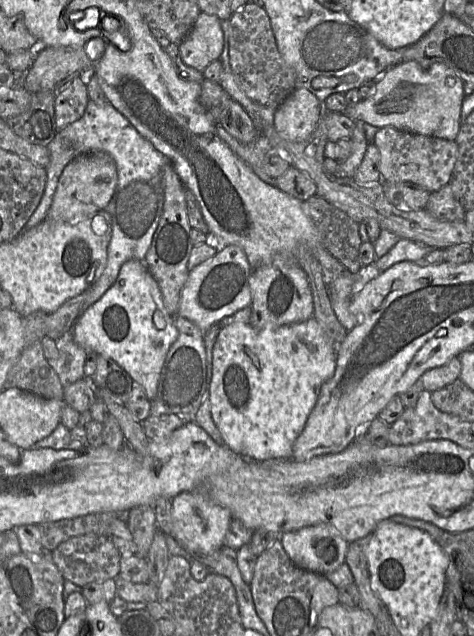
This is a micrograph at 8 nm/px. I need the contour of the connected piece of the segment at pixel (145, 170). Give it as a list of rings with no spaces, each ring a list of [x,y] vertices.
[[[89,99],[84,115],[59,130],[47,147],[50,152],[50,162],[46,167],[45,190],[24,230],[39,225],[47,218],[59,178],[65,166],[76,155],[102,151],[111,155],[117,166],[118,183],[105,208],[112,219],[112,236],[108,245],[107,264],[98,281],[87,290],[87,298],[81,308],[81,313],[83,313],[115,283],[120,268],[126,261],[131,259],[144,261],[163,212],[164,190],[161,174],[163,167],[170,161],[145,139],[109,101],[98,105]]]

